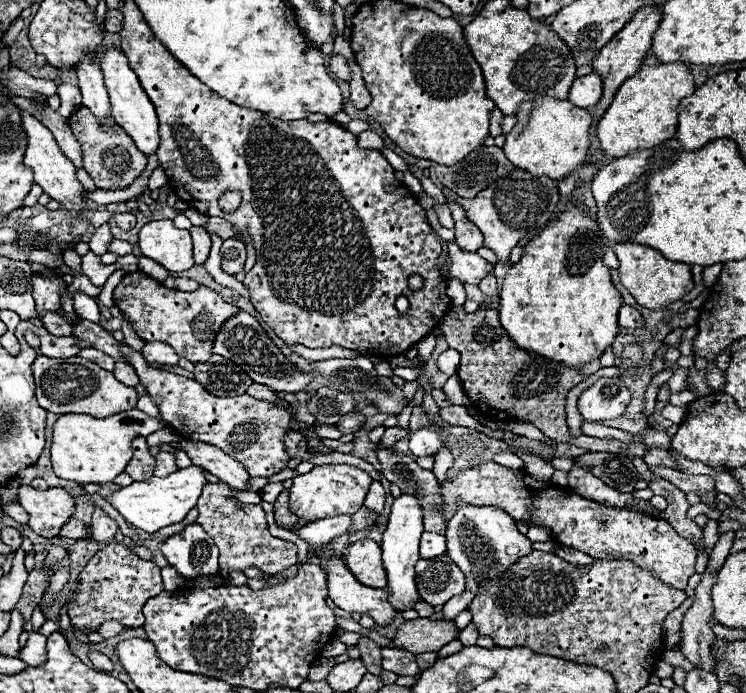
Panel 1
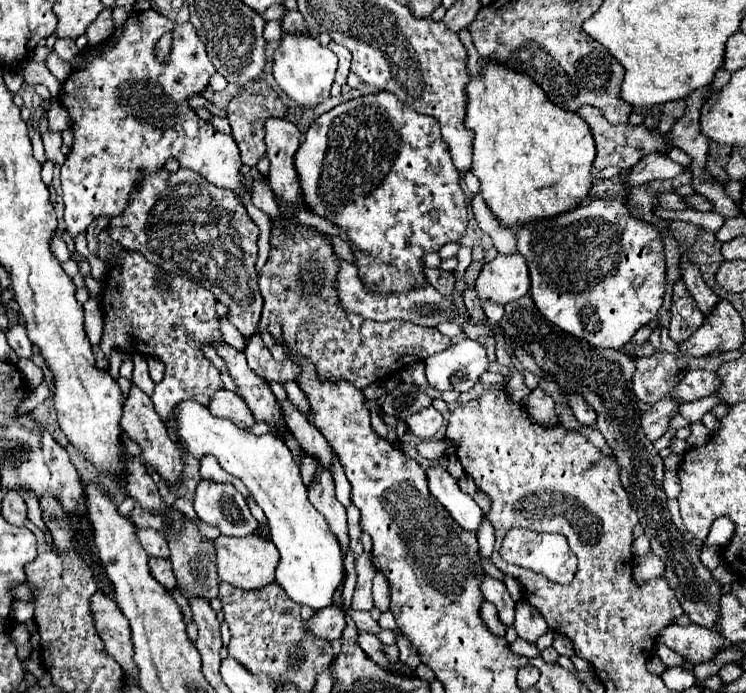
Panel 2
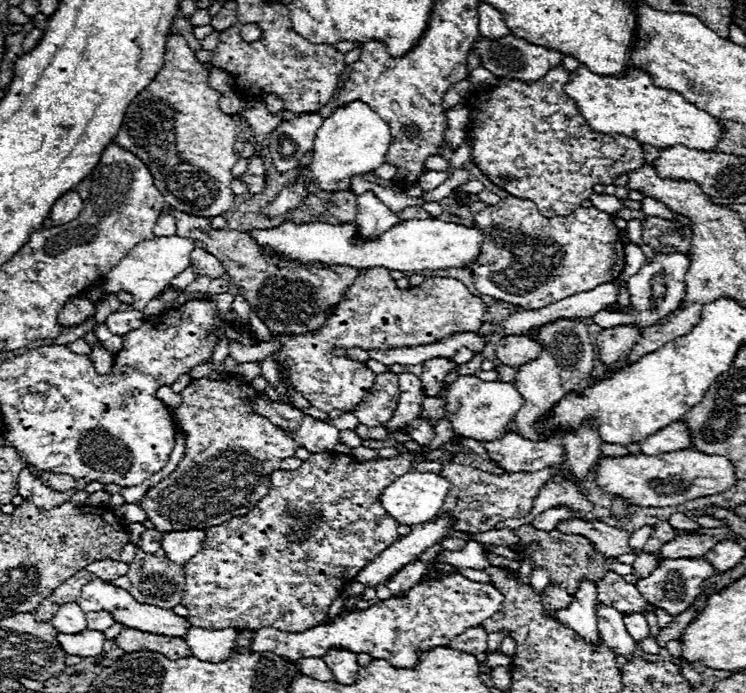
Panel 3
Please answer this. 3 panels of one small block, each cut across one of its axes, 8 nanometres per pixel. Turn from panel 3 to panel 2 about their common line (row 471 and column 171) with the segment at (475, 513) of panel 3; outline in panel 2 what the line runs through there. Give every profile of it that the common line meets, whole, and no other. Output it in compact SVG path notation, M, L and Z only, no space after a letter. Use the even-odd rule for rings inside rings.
M134 384L130 386L130 392L128 392L128 398L124 402L124 414L122 414L122 430L134 440L140 444L142 448L142 458L156 468L156 472L168 480L168 482L178 482L182 478L182 458L180 458L180 452L176 448L176 444L168 438L166 434L166 424L160 420L160 416L156 414L154 410L154 404L150 400L150 396L146 396L140 388L136 388ZM188 518L184 526L184 534L180 534L180 542L170 542L170 560L178 580L178 588L188 598L188 590L192 594L204 594L204 598L218 596L220 578L216 574L212 540L206 540L192 518Z

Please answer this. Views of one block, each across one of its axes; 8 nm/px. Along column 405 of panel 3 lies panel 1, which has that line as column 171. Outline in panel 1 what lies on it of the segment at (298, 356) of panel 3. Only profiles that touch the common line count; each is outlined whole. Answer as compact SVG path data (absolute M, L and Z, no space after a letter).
M132 272L122 278L114 290L114 302L132 322L136 334L146 342L164 342L176 350L178 356L196 360L208 360L212 356L212 340L220 330L220 324L238 312L236 306L224 302L224 298L206 286L194 292L182 292L162 286L158 280L148 278L142 272Z

